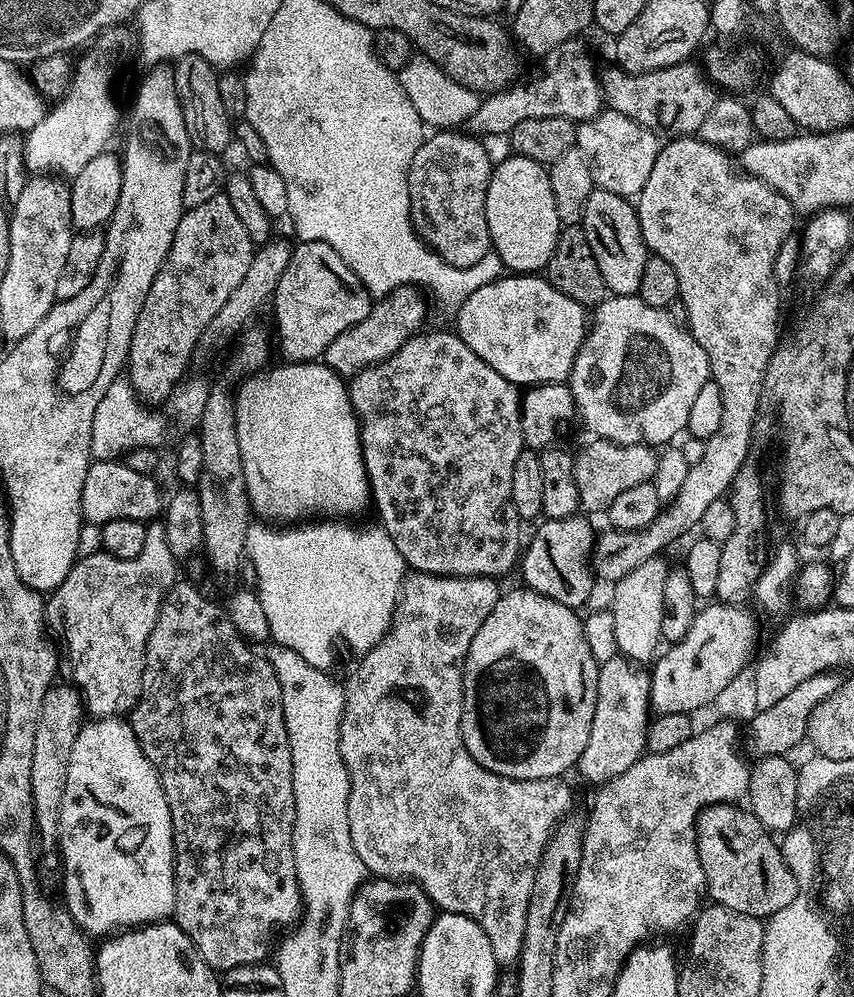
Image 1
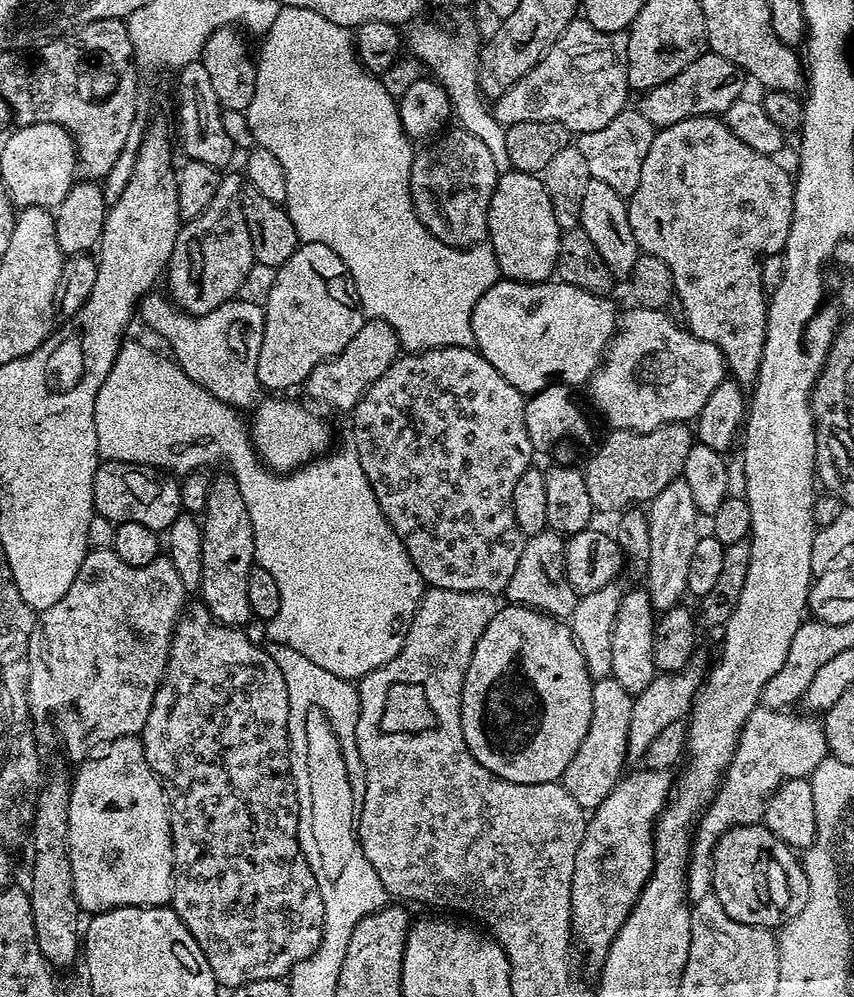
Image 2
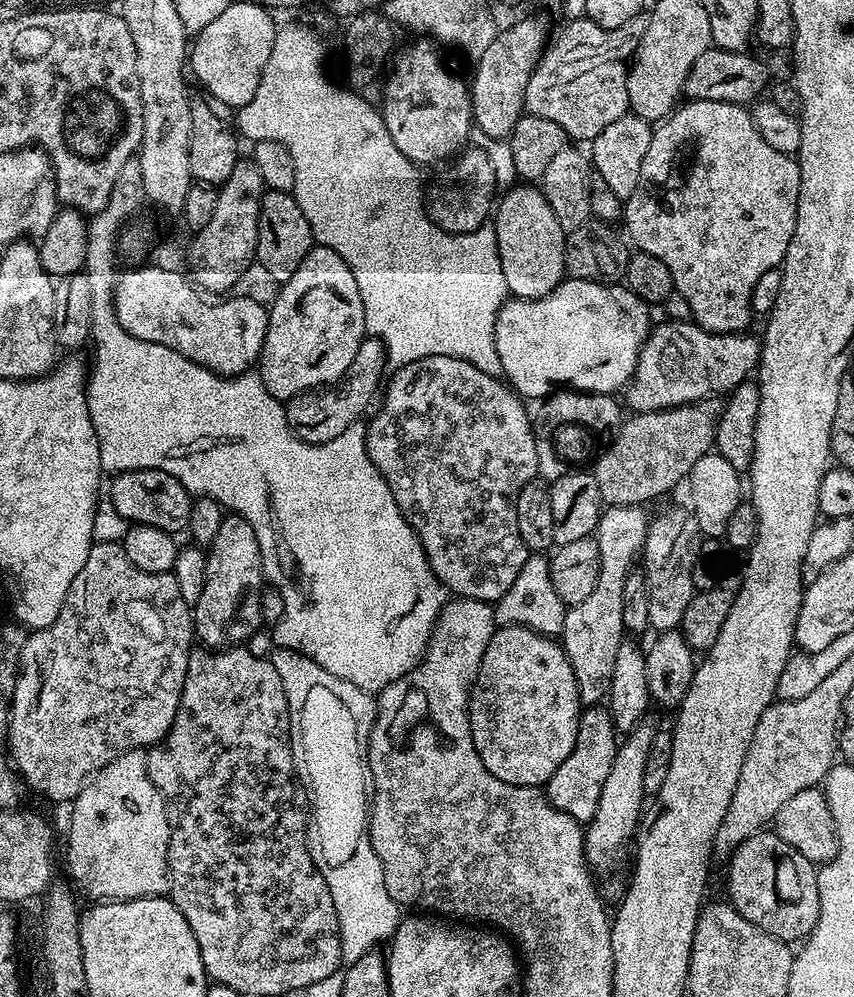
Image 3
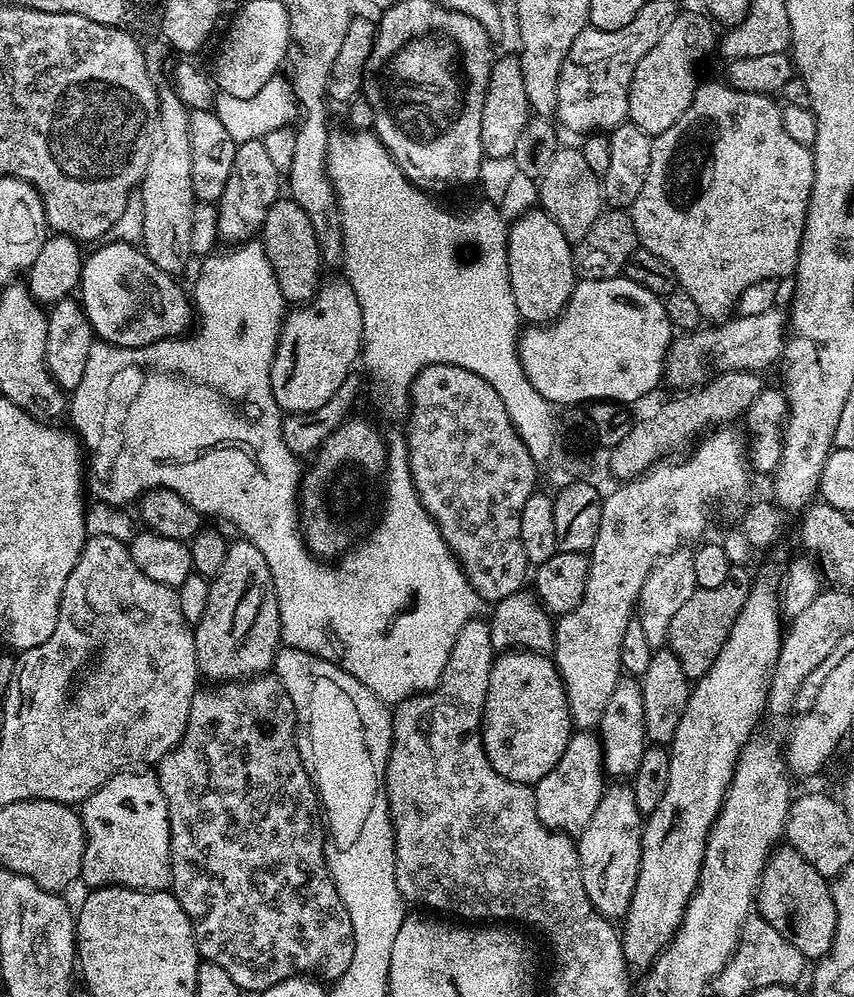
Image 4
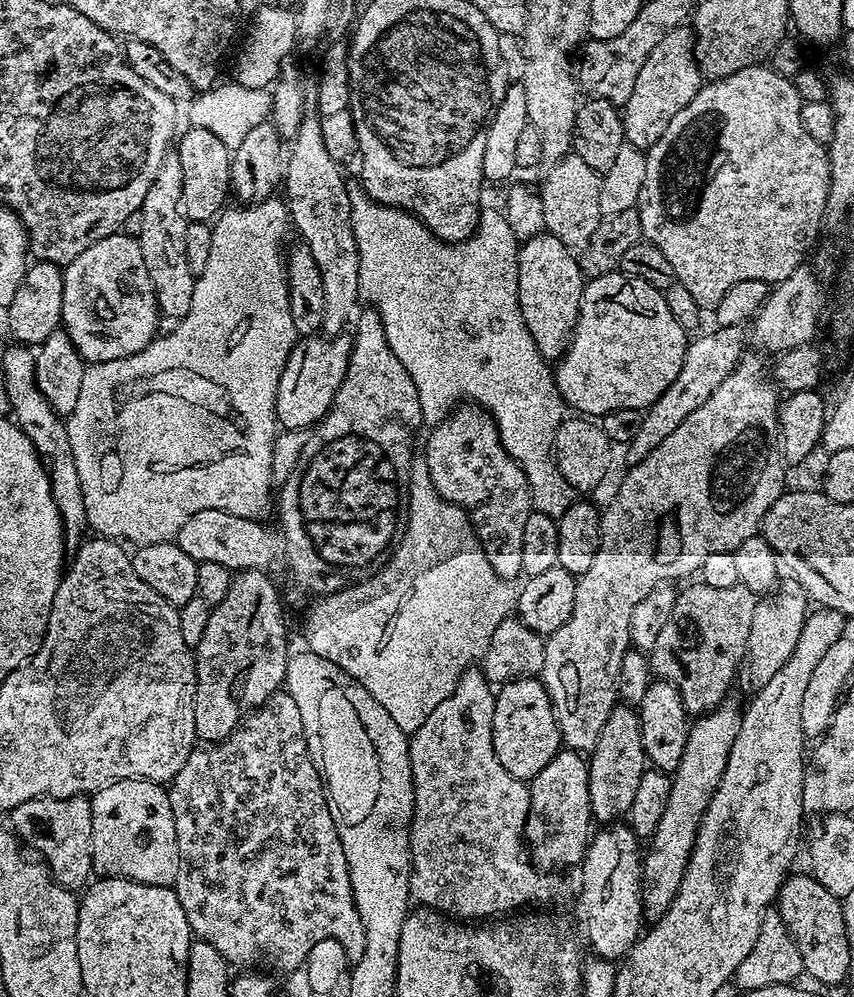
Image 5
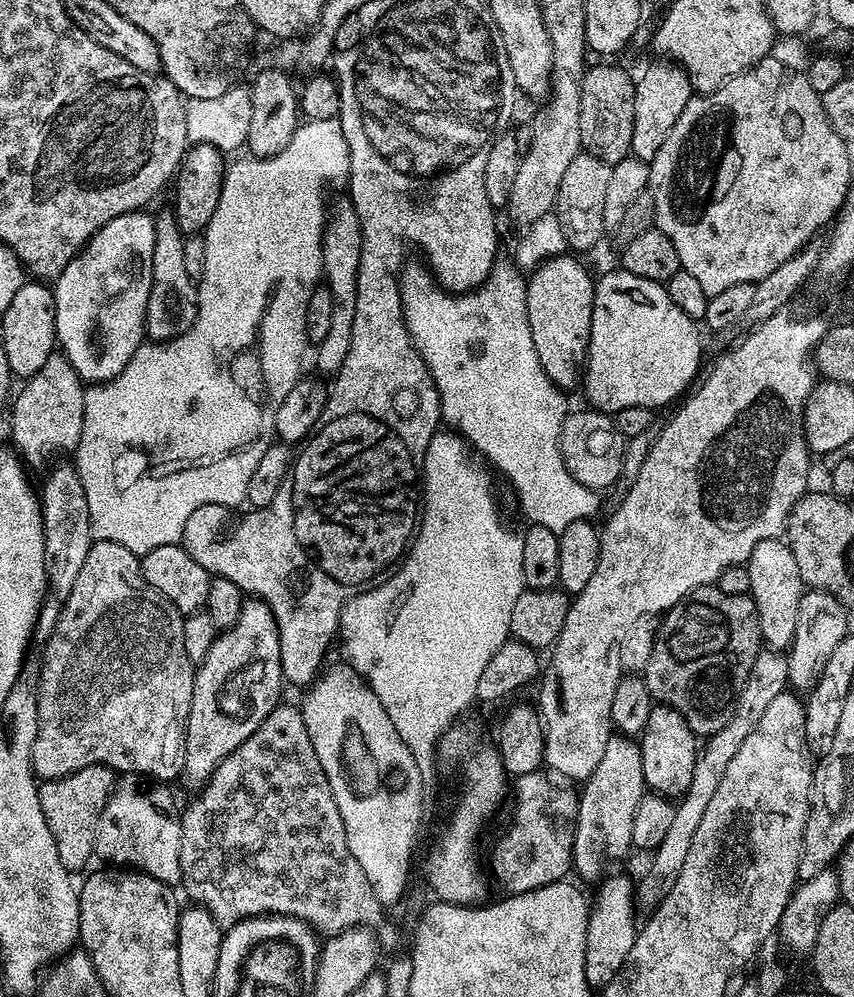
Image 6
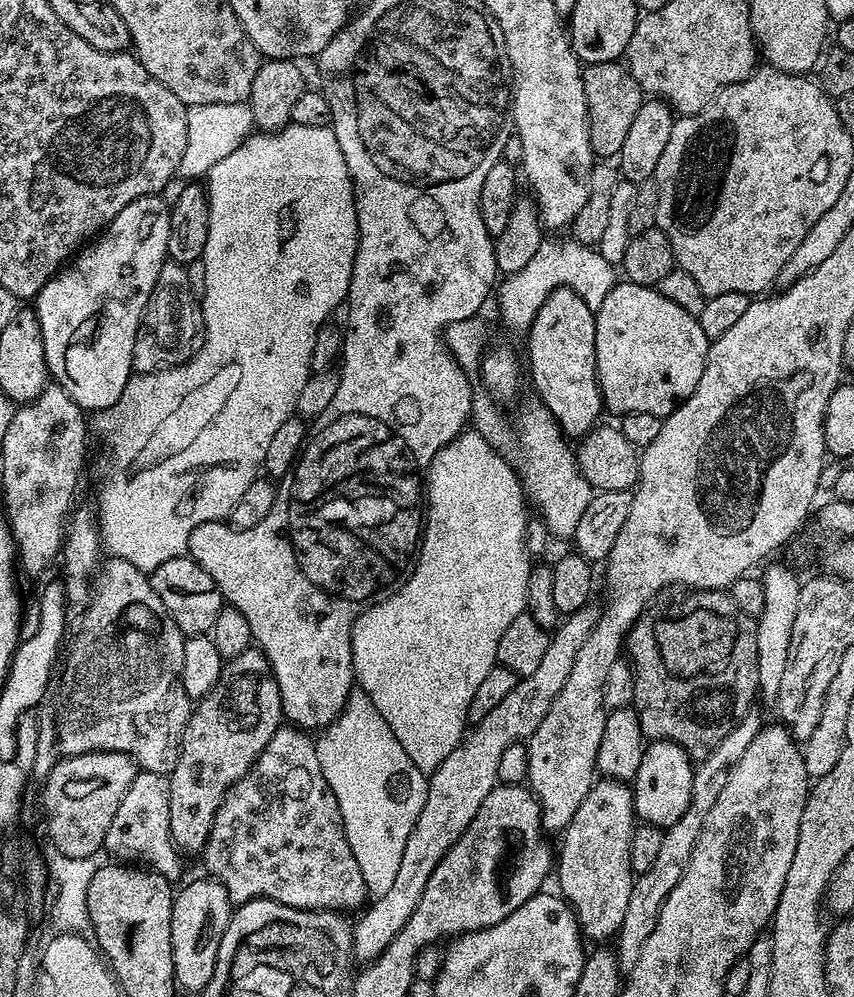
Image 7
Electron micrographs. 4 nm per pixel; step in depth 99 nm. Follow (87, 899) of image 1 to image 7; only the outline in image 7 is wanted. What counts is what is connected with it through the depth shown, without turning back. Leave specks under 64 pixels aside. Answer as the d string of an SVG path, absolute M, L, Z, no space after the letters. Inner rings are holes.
M143 770L137 771L134 782L130 782L130 786L126 790L126 794L118 806L118 814L114 814L114 822L110 822L110 830L106 830L103 851L105 853L109 852L109 854L112 855L109 857L115 858L117 861L127 862L132 866L143 866L145 869L160 872L169 880L169 882L176 882L176 879L180 876L180 859L182 859L182 856L177 849L176 843L172 841L172 835L170 834L170 798L168 797L168 776L159 776L157 772L146 772Z

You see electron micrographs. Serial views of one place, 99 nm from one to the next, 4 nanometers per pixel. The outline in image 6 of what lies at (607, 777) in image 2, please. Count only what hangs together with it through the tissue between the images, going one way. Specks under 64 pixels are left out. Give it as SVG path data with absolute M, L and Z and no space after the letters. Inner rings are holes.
M543 771L531 772L525 776L515 777L514 780L514 796L516 792L516 801L512 804L512 821L508 824L508 829L504 832L504 837L497 842L492 848L492 872L491 875L494 877L496 875L496 880L505 889L505 893L511 894L514 892L529 892L530 890L538 890L538 886L550 886L550 882L558 882L559 880L565 879L573 871L572 866L572 843L574 842L574 830L576 829L576 815L578 814L578 806L580 801L578 799L577 793L575 791L571 792L568 788L559 788L555 784L557 781L553 779L551 775L544 776Z

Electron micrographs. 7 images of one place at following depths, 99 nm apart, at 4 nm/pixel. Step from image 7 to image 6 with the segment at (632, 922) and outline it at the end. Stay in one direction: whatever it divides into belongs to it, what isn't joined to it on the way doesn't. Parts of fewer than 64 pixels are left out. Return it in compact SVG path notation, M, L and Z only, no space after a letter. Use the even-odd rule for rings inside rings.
M762 650L756 655L756 661L750 670L750 678L738 698L732 720L726 722L726 726L722 730L707 737L705 744L708 745L705 748L703 745L694 766L694 778L690 782L687 792L679 797L676 804L676 813L670 831L651 853L652 861L649 862L640 884L638 880L635 885L637 909L657 908L662 902L662 898L666 898L666 894L670 894L670 886L674 886L674 882L682 870L682 862L686 862L686 850L690 850L690 842L694 842L694 830L698 830L698 826L702 822L702 814L706 814L706 806L710 806L710 798L714 798L714 794L718 791L718 782L722 782L722 774L726 774L726 766L730 762L730 758L734 758L734 754L738 754L742 742L746 742L746 738L750 738L750 734L758 726L758 718L762 718L762 713L766 711L766 706L770 706L770 702L774 702L774 698L778 698L778 694L782 694L787 688L787 655L781 654L779 651Z

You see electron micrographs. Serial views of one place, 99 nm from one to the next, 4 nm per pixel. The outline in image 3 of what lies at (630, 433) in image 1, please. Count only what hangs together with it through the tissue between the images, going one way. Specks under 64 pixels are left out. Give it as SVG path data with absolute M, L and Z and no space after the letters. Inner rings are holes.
M668 320L651 329L638 354L638 362L626 385L627 407L633 413L661 412L696 400L727 394L757 371L761 341L749 334L707 332L695 322Z

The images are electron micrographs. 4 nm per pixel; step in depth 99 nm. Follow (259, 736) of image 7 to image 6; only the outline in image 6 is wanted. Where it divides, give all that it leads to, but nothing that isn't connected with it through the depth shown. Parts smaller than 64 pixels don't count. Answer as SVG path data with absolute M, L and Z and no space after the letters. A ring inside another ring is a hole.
M255 598L245 599L238 622L217 635L195 673L182 781L186 787L200 790L214 769L281 703L280 687L285 687L286 681L280 661L280 635L270 606Z

